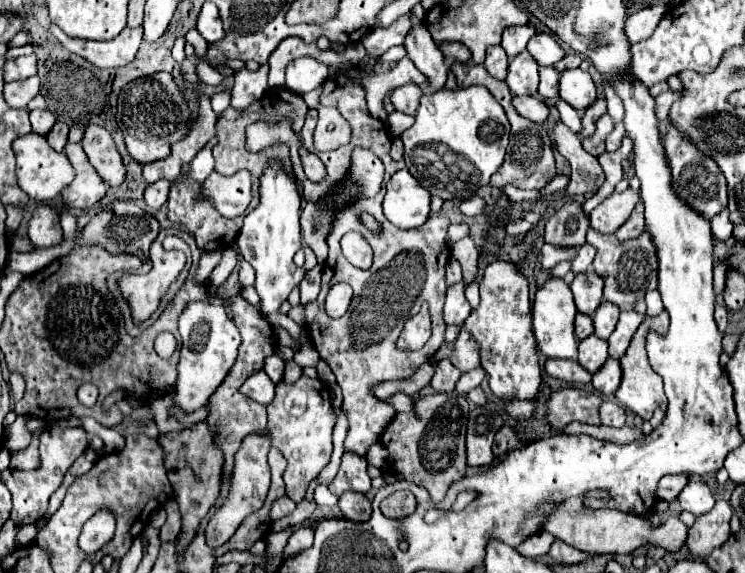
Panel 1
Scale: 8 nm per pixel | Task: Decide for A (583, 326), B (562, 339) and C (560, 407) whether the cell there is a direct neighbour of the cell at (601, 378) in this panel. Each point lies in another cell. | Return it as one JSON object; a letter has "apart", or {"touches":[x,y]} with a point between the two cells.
{"A":"apart","B":"apart","C":{"touches":[598,393]}}

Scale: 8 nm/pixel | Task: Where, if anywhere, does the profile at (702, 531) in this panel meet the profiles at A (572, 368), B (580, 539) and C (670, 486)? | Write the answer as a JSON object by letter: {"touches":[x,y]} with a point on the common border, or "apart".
{"A":"apart","B":{"touches":[686,536]},"C":"apart"}

